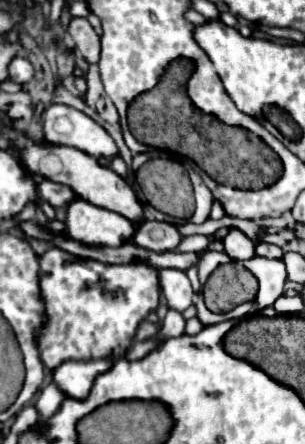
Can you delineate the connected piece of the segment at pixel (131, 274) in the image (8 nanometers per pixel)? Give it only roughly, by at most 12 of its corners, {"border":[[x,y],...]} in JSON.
{"border":[[50,248],[40,358],[126,352],[158,308],[158,270]]}

